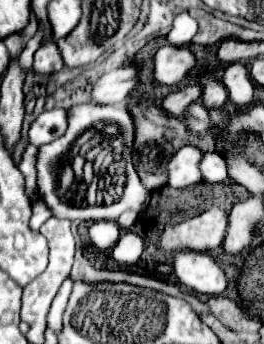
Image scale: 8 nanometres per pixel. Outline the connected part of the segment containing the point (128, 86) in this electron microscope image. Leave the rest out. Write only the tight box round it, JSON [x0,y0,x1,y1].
[93,64,141,104]

